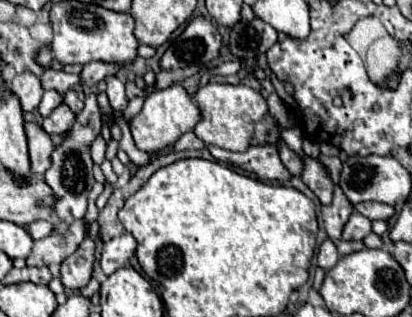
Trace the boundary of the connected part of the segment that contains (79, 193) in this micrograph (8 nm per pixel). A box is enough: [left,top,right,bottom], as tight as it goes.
[45,93,101,225]

